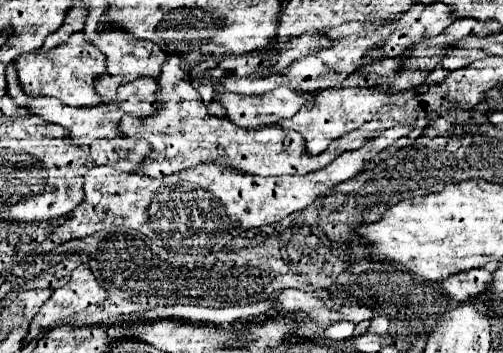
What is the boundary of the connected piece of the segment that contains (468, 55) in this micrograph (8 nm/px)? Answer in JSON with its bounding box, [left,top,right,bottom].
[440,49,484,71]

